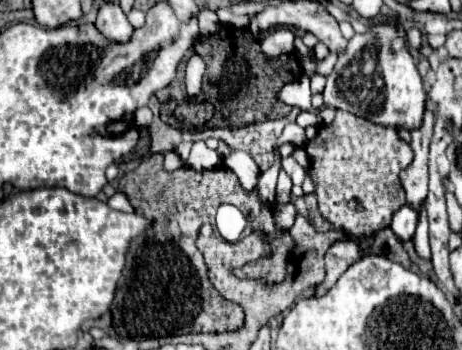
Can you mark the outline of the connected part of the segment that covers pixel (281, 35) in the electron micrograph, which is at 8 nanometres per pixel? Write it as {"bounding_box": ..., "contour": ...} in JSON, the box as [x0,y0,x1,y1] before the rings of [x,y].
{"bounding_box":[261,29,295,57],"contour":[[[275,29],[275,31],[269,31],[261,37],[261,51],[267,57],[277,57],[281,53],[291,53],[293,51],[293,41],[295,41],[295,35],[289,29]]]}

